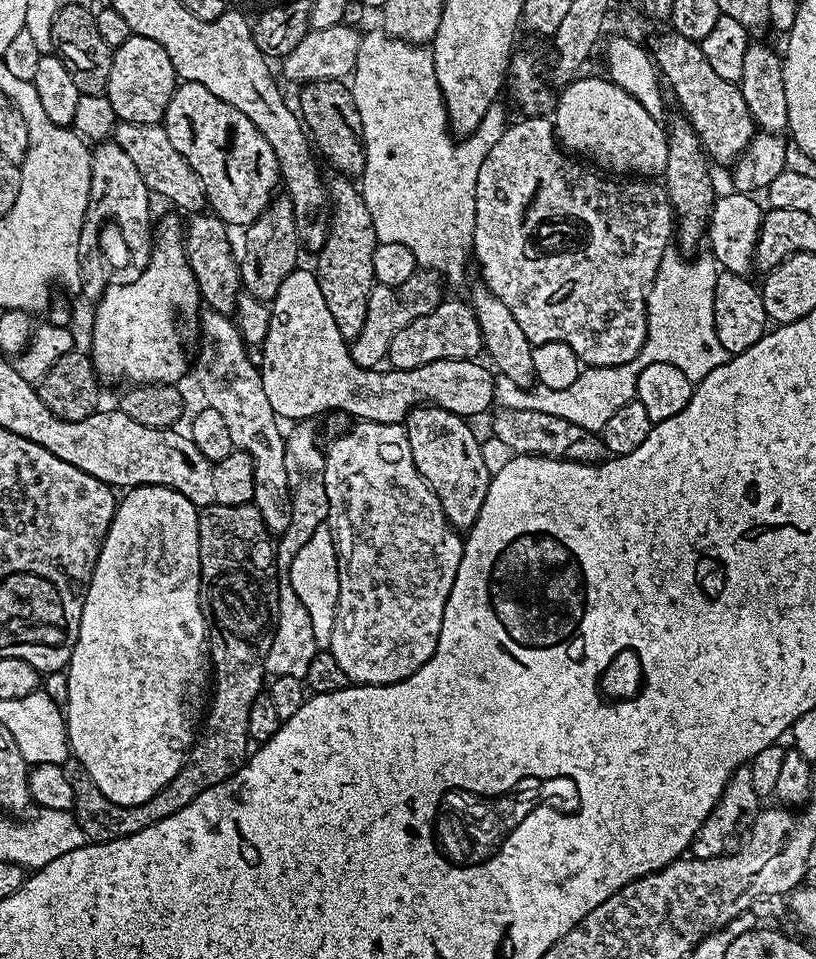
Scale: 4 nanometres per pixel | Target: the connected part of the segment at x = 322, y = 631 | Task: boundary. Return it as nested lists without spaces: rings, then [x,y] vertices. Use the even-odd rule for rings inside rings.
[[[325,526],[310,534],[310,538],[302,545],[302,550],[294,554],[294,562],[290,562],[286,583],[292,587],[289,588],[291,595],[302,602],[306,614],[310,616],[310,627],[314,630],[317,649],[327,649],[338,606],[338,554],[331,528]]]

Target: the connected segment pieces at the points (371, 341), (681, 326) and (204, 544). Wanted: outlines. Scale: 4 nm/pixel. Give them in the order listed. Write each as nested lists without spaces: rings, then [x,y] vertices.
[[[422,270],[407,276],[410,277],[404,282],[399,281],[390,287],[373,287],[368,296],[368,317],[364,320],[360,335],[350,344],[350,353],[356,365],[371,369],[379,367],[387,357],[394,334],[398,334],[399,330],[414,322],[414,319],[432,313],[443,300],[444,284],[439,275],[430,270]]]
[[[665,254],[656,271],[652,287],[648,289],[648,333],[642,350],[630,362],[610,366],[609,368],[585,367],[574,382],[565,388],[546,388],[536,386],[522,400],[523,407],[538,410],[542,414],[554,414],[554,418],[562,418],[566,422],[574,422],[574,426],[582,426],[597,434],[603,433],[606,422],[614,410],[622,410],[629,402],[636,399],[636,387],[640,372],[654,362],[666,362],[670,366],[678,366],[682,374],[693,382],[702,382],[706,374],[715,372],[730,358],[730,353],[718,342],[718,334],[714,330],[714,286],[718,275],[718,265],[711,255],[704,254],[697,260],[683,260],[680,256]]]
[[[250,502],[234,506],[211,504],[199,509],[199,514],[200,609],[204,612],[204,624],[208,628],[206,651],[210,657],[210,703],[207,705],[202,727],[180,773],[166,787],[158,790],[154,798],[138,806],[118,806],[110,802],[104,797],[102,790],[94,786],[90,774],[86,774],[86,770],[75,758],[64,761],[62,765],[64,773],[66,778],[70,778],[70,786],[74,790],[72,812],[85,837],[92,842],[117,840],[134,834],[146,826],[154,826],[154,822],[162,822],[162,818],[170,818],[170,814],[178,814],[178,810],[182,810],[182,806],[190,806],[190,802],[194,802],[198,794],[202,794],[210,786],[218,786],[222,781],[230,779],[250,755],[248,739],[250,706],[265,687],[266,673],[263,659],[272,641],[270,629],[274,624],[274,616],[270,611],[270,600],[268,604],[268,583],[274,580],[276,549],[273,537],[262,522],[260,512]]]

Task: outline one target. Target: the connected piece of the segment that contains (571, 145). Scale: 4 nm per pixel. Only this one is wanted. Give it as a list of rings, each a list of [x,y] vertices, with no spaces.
[[[581,75],[565,87],[569,88],[561,96],[559,93],[554,104],[554,127],[560,147],[585,161],[593,160],[588,162],[597,169],[605,168],[600,170],[608,174],[621,172],[624,178],[659,177],[667,162],[667,137],[662,124],[660,128],[660,120],[648,113],[638,98],[601,76]]]

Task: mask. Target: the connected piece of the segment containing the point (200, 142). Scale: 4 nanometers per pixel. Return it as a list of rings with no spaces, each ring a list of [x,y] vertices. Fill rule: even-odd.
[[[185,80],[177,83],[162,125],[170,142],[174,142],[174,150],[198,174],[207,207],[219,220],[229,226],[247,226],[268,209],[278,188],[280,165],[270,142],[262,138],[242,110],[234,110],[222,98],[210,94],[206,86]]]

